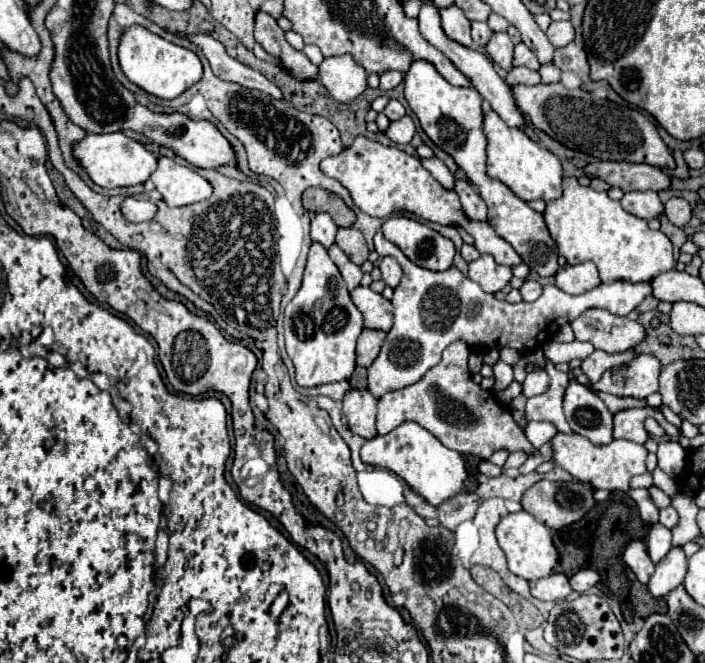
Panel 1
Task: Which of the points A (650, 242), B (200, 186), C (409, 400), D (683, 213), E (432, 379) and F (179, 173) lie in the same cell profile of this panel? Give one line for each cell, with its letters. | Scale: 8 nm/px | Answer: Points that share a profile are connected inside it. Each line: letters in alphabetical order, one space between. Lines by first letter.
A
B F
C E
D

